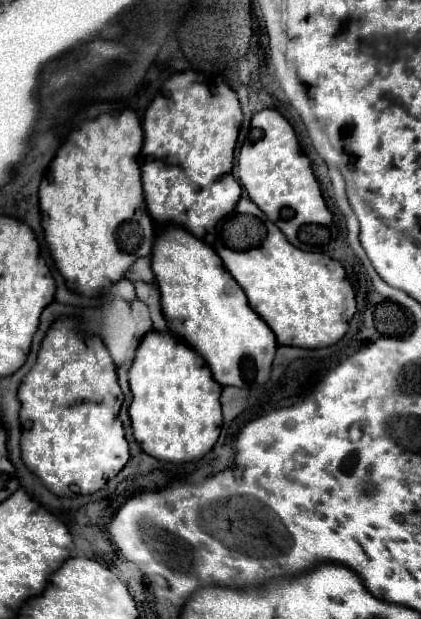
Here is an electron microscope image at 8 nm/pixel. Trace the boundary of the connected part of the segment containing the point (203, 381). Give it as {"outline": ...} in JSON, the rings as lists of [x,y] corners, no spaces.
{"outline":[[[150,331],[140,341],[128,379],[130,379],[130,391],[134,395],[128,409],[132,419],[132,431],[134,439],[140,443],[146,455],[164,463],[180,465],[202,459],[216,445],[222,427],[222,409],[220,409],[222,385],[214,383],[210,369],[198,355],[194,355],[194,349],[178,342],[172,333]]]}

